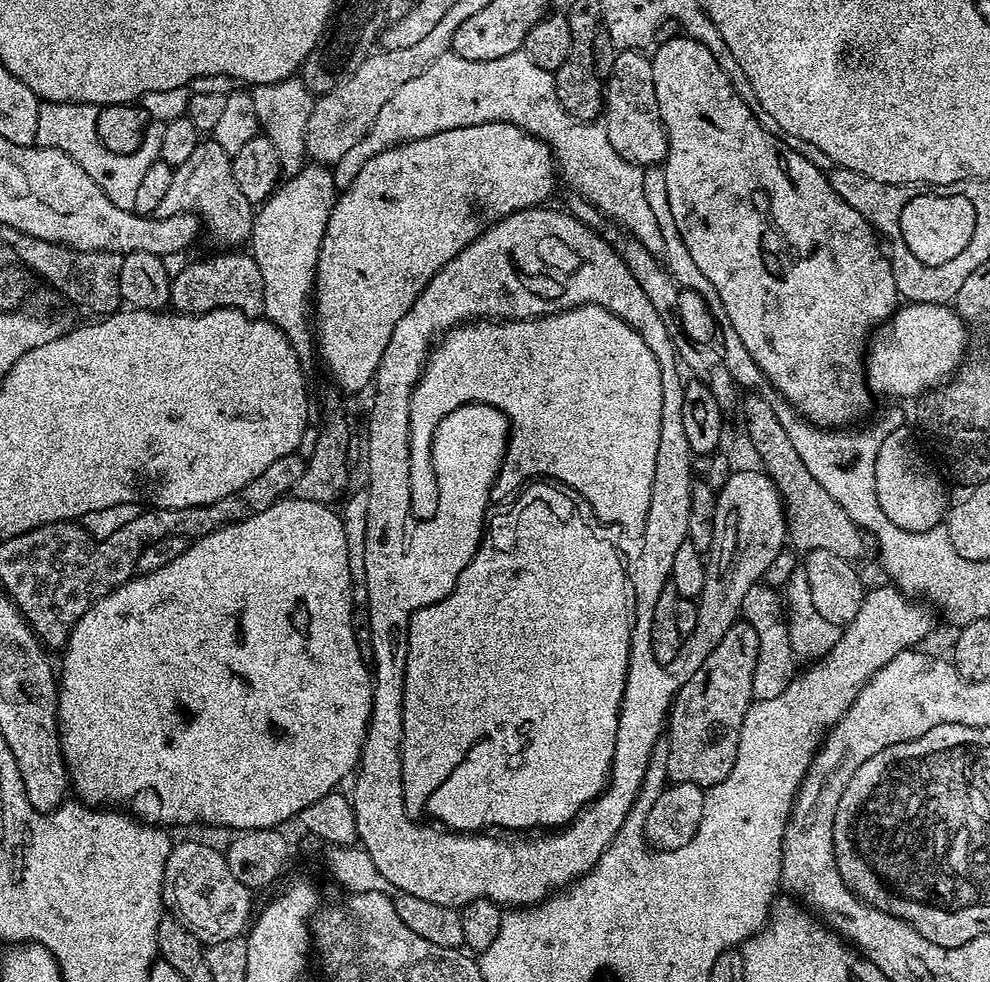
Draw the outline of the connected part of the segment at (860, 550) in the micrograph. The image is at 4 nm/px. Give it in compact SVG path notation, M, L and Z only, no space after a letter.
M755 394L745 396L748 397L745 400L743 397L742 400L742 408L744 404L744 428L748 431L748 440L752 443L757 458L764 463L761 464L763 471L768 473L768 477L772 479L780 492L780 496L784 499L784 511L788 517L788 540L791 547L800 554L807 554L814 550L830 550L830 554L838 554L838 558L860 562L860 559L867 554L868 548L870 552L868 533L862 531L852 521L850 514L846 514L846 510L842 506L838 506L838 502L834 502L834 498L830 498L830 494L826 494L826 490L822 490L818 478L814 478L814 474L810 474L810 470L806 470L802 458L798 458L798 450L794 450L794 445L790 442L786 430L782 430L782 422L778 422L778 414L774 414L772 404Z

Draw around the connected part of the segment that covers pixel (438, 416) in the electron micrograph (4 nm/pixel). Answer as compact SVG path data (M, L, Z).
M578 304L574 308L567 308L555 316L538 316L535 320L495 320L479 319L475 322L457 324L449 328L435 341L434 347L428 354L428 361L424 364L424 373L420 380L412 387L410 398L410 502L412 503L412 516L415 520L429 520L438 514L438 482L432 469L432 443L434 434L446 418L458 406L463 404L489 404L503 412L508 417L510 431L508 433L508 449L504 451L504 461L500 472L492 484L492 500L507 501L515 497L533 478L551 478L563 487L573 491L592 508L593 517L601 525L617 524L628 536L643 537L646 530L646 518L650 510L652 497L652 483L654 482L654 466L658 458L658 430L662 430L662 370L658 366L658 358L646 346L642 334L634 330L622 318L615 316L600 304Z

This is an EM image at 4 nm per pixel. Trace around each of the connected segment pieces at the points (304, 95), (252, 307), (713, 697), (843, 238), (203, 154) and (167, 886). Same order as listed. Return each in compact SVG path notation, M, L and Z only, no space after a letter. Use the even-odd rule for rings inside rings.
M303 79L279 80L273 84L257 84L251 89L254 113L259 131L274 146L278 153L280 171L285 177L298 174L306 163L306 126L314 103L313 93L308 91Z
M251 254L244 256L214 256L210 260L200 260L197 264L188 264L180 273L172 276L171 307L185 316L197 316L219 308L233 308L253 318L263 317L264 295L262 294L262 273L258 270L258 262L254 262Z
M737 622L726 630L710 658L679 685L666 725L669 781L694 782L707 790L730 774L738 754L739 734L748 716L748 703L754 700L752 683L757 662L758 634L754 634L754 626Z
M679 34L663 41L660 46L656 53L651 53L650 59L654 70L654 94L658 98L658 110L662 114L664 127L668 129L668 155L664 157L662 167L666 174L666 198L670 198L670 214L674 214L674 226L678 226L678 234L682 234L686 250L690 250L694 262L698 262L698 270L702 270L702 274L706 274L706 278L714 282L714 290L718 290L718 298L722 298L722 306L726 306L726 314L730 314L730 326L738 330L738 338L742 338L746 350L750 350L750 358L754 358L758 370L762 370L772 387L808 423L817 424L820 428L843 429L851 425L848 424L851 420L868 412L870 388L866 383L866 345L874 330L891 321L902 300L894 282L891 259L886 255L885 249L884 252L880 249L881 241L876 229L866 218L862 218L862 214L858 214L858 210L854 210L854 206L850 206L850 202L836 193L834 186L830 186L826 173L818 170L814 162L786 146L781 137L770 134L770 130L761 126L759 115L734 90L730 78L726 78L722 66L718 66L714 54L710 54L710 50L702 46L702 42L693 40L687 34Z
M213 138L201 139L190 158L175 165L170 190L166 190L155 215L173 216L179 212L192 212L200 217L203 227L224 244L240 244L243 240L245 243L252 235L254 206L238 190L238 182L234 182L231 155Z
M196 840L173 843L170 858L166 858L166 870L162 874L162 894L165 909L205 946L241 935L249 927L253 915L253 893L238 882L238 878L234 878L227 855L221 849L219 852Z

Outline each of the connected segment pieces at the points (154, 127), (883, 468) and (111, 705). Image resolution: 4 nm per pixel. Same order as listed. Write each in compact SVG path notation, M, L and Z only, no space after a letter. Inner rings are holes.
M41 103L38 110L36 144L42 148L57 148L66 153L87 170L90 178L94 178L100 189L107 196L113 197L116 204L122 206L122 210L131 212L138 194L138 186L142 183L146 170L150 170L150 166L160 160L164 124L149 123L148 129L144 131L144 141L138 150L130 154L114 154L106 150L106 146L96 133L97 111L97 105L94 104Z
M908 426L885 435L876 455L876 493L882 512L902 530L925 532L937 527L950 508L948 492L932 464L920 453Z
M281 498L271 504L266 510L254 513L253 516L245 516L243 520L233 520L231 524L224 525L193 539L192 544L185 552L180 552L169 559L168 564L161 566L153 572L133 575L122 586L118 586L110 594L99 596L91 606L82 614L82 618L76 620L72 631L68 633L68 642L62 649L64 661L58 664L58 691L56 693L56 719L60 729L60 749L64 755L64 764L68 767L68 779L74 792L79 799L89 806L128 806L136 800L135 815L143 823L155 824L157 826L169 826L168 824L196 824L201 820L204 824L213 824L216 828L236 828L237 833L252 832L256 828L279 829L280 824L287 820L295 821L310 802L322 798L327 792L337 787L339 780L344 780L353 775L354 769L361 763L360 752L364 749L364 733L368 726L369 708L372 698L370 687L370 668L366 663L366 656L358 646L352 629L352 614L354 611L354 593L352 590L352 579L350 578L350 554L346 546L346 530L341 513L335 507L309 500L298 500L295 498ZM344 700L356 700L352 704L353 716L344 720Z

